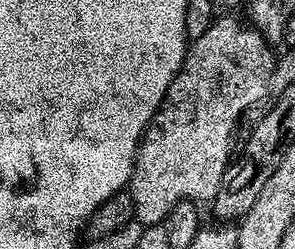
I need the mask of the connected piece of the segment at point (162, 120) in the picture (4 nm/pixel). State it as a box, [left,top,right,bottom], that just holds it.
[127,16,277,227]

